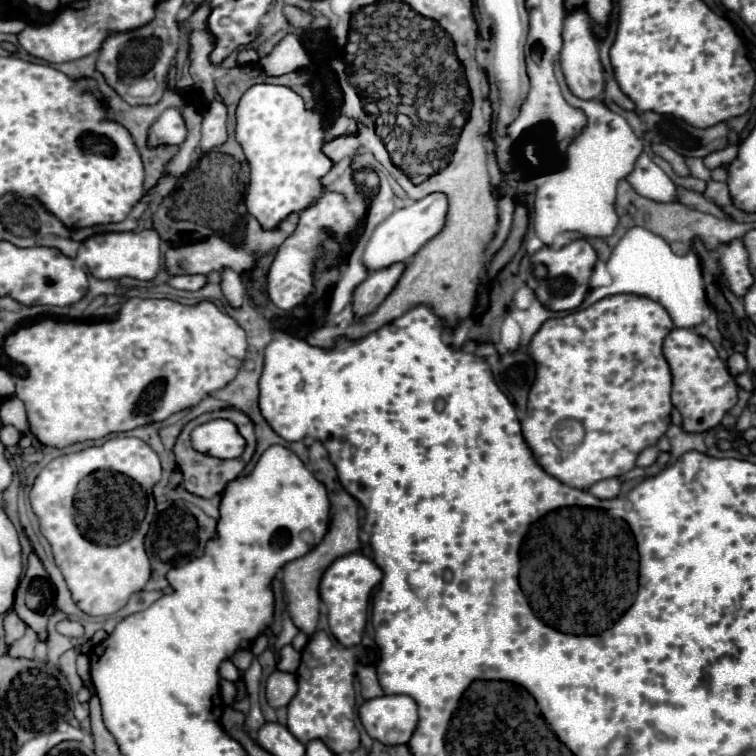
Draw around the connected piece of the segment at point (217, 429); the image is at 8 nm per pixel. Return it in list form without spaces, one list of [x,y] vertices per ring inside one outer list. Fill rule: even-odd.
[[[210,420],[192,430],[192,446],[216,458],[238,458],[246,445],[230,420]]]

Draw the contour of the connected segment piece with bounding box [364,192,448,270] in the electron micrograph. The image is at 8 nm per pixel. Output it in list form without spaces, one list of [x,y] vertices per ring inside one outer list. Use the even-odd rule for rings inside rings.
[[[432,192],[420,200],[414,200],[412,204],[398,208],[392,212],[372,234],[366,252],[364,252],[364,264],[368,270],[380,270],[394,262],[408,262],[430,238],[434,238],[446,220],[448,212],[448,198],[442,192]]]

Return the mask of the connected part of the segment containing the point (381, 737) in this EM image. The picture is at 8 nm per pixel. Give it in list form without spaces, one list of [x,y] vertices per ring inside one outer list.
[[[404,694],[372,698],[358,714],[366,732],[386,746],[408,744],[418,726],[416,702]]]

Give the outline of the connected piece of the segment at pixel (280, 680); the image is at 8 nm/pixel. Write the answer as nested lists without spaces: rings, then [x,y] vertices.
[[[276,670],[276,672],[268,678],[268,684],[266,684],[268,704],[270,704],[272,708],[286,706],[286,704],[294,698],[296,690],[298,690],[298,684],[296,684],[294,674],[288,674],[288,672],[280,672],[280,670]]]

